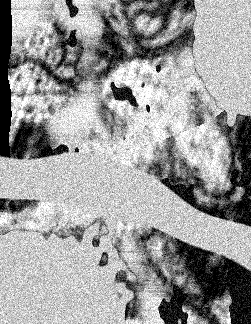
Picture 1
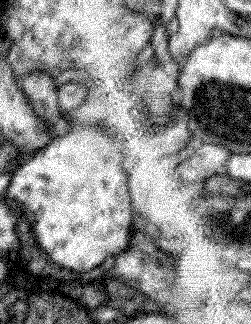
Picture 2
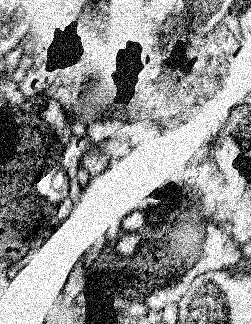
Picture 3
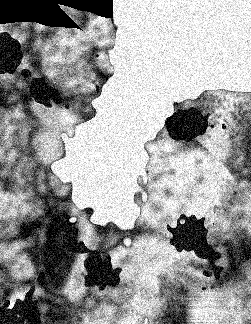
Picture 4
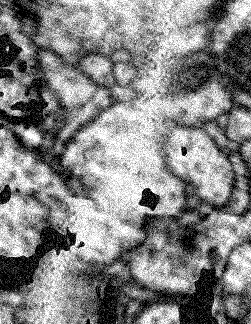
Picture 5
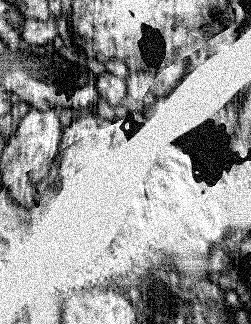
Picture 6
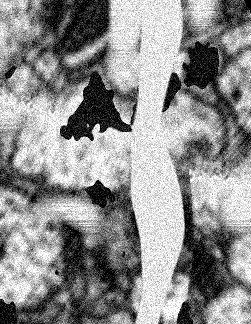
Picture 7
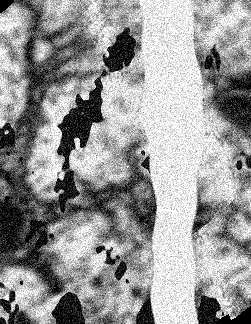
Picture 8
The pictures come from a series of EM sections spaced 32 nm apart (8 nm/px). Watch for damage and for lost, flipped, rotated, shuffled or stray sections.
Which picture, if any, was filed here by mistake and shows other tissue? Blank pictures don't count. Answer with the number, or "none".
3

